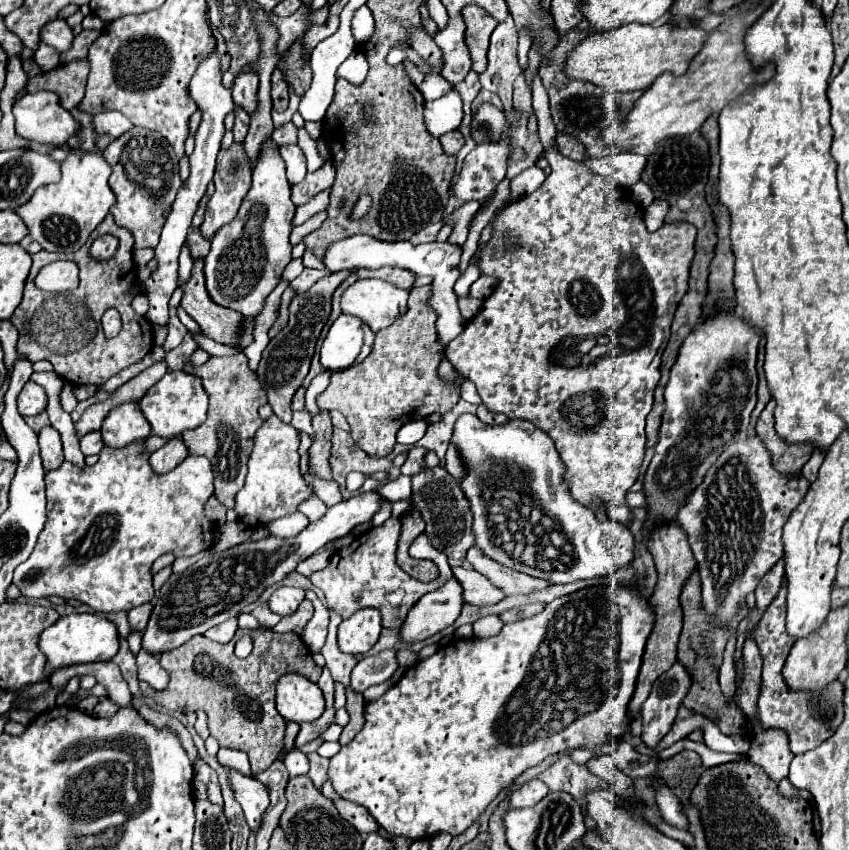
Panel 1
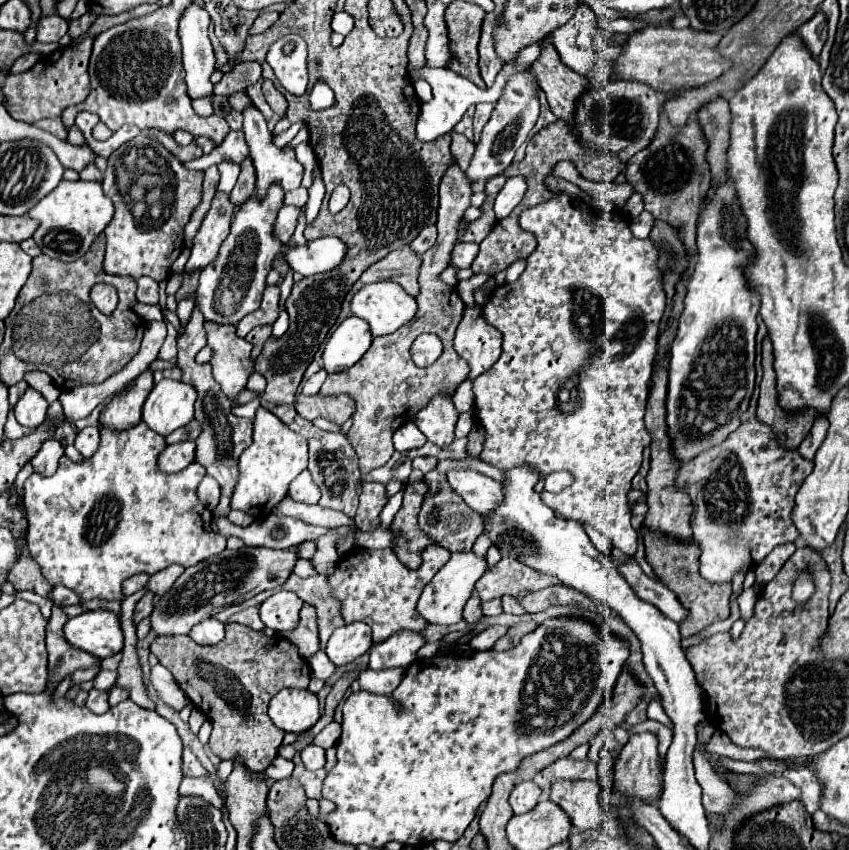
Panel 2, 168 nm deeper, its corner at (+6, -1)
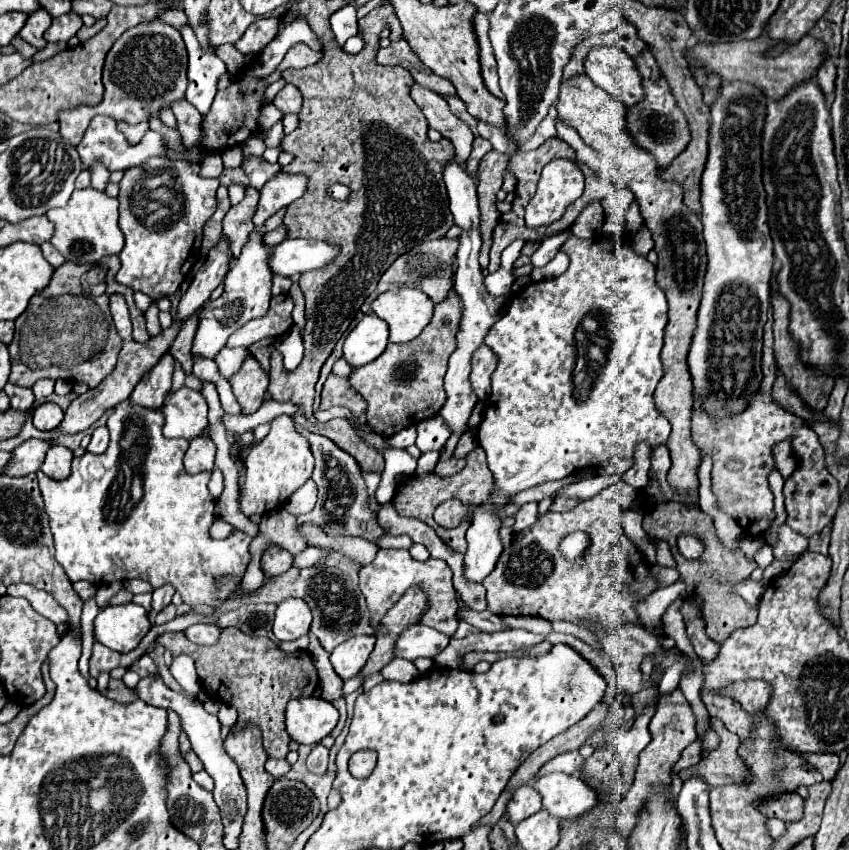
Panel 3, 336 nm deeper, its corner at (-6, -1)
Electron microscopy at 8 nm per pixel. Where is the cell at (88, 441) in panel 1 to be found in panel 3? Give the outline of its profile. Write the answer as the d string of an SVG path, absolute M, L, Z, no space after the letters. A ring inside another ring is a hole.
M100 426L100 428L96 428L96 430L92 432L92 440L90 440L90 444L88 444L88 452L100 454L100 452L104 452L104 450L108 448L108 442L110 442L110 438L108 438L108 428L106 428L106 426Z

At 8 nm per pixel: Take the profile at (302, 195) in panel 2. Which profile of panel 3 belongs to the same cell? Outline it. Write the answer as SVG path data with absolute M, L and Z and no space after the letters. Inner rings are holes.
M282 208L281 210L279 210L276 214L274 214L274 216L270 217L265 222L264 226L260 228L260 231L266 233L282 225L285 213L286 213L286 208Z

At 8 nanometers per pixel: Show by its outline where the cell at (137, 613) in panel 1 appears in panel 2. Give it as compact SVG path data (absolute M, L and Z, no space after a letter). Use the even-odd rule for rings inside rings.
M148 592L148 594L136 604L136 610L134 610L134 624L136 624L136 626L138 626L144 618L148 618L148 616L152 614L152 598L154 598L154 594Z

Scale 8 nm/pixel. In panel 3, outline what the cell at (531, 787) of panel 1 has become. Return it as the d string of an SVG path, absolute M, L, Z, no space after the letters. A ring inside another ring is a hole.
M524 784L524 786L520 786L520 788L512 794L510 802L506 804L504 818L506 818L508 822L512 822L512 824L518 824L518 822L522 822L524 818L536 814L540 808L542 808L542 798L540 798L540 794L536 794L536 790L534 790L532 786Z

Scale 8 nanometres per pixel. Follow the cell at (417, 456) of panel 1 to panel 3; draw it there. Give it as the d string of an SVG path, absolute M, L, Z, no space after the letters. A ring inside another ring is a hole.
M466 430L466 432L462 434L458 446L456 446L454 456L466 456L466 454L472 452L472 448L476 448L476 446L478 446L478 444L476 444L476 434L474 434L472 430Z

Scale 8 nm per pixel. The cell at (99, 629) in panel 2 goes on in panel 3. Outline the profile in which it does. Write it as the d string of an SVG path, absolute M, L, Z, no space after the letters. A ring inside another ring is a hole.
M134 602L104 608L94 622L96 640L122 654L132 652L150 628L148 612Z

